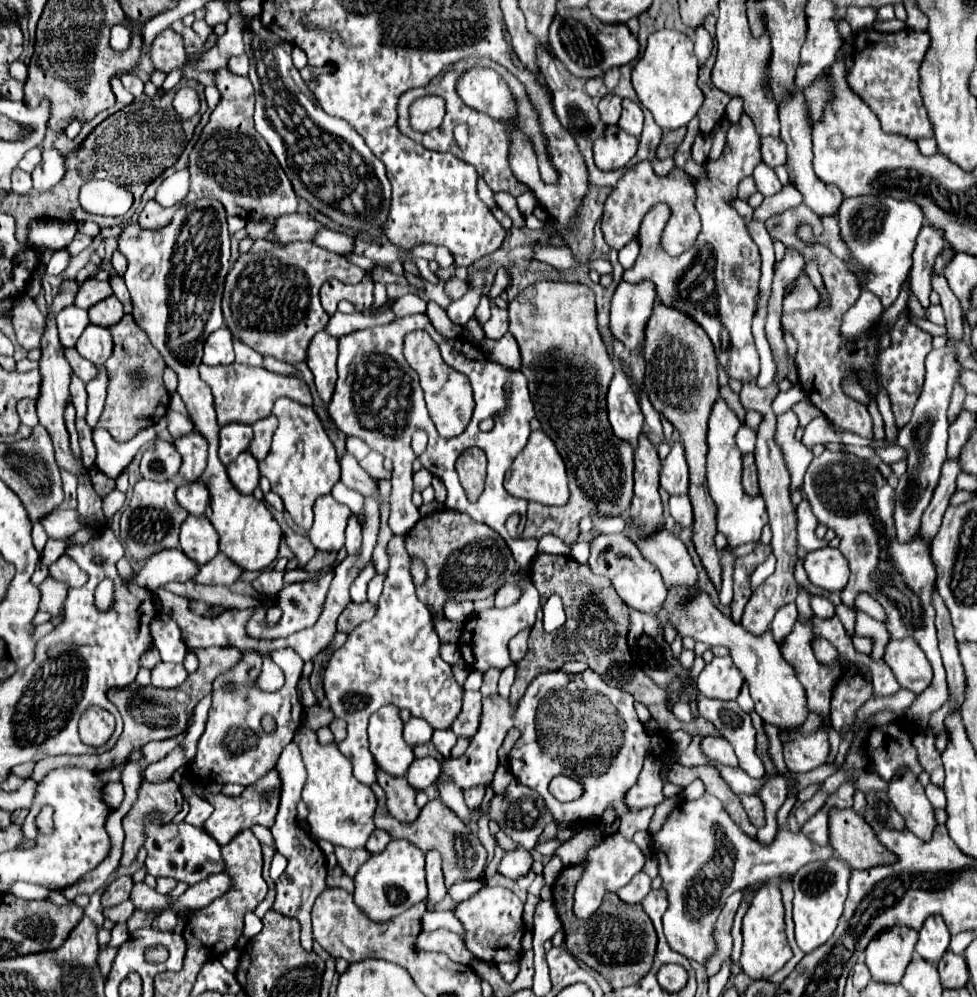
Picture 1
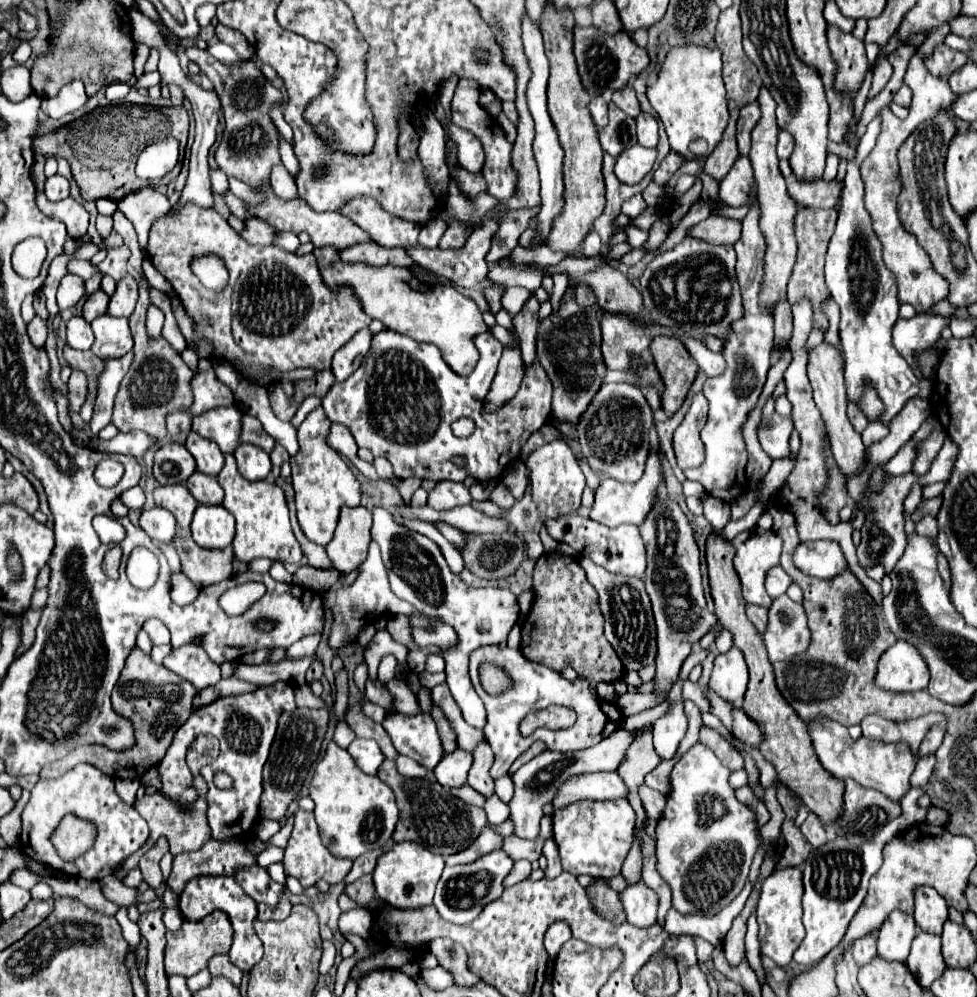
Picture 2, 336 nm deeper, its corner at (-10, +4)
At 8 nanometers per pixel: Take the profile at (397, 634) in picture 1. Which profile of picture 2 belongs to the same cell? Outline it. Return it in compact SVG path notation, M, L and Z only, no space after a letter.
M354 740L348 746L348 752L354 758L356 766L366 774L376 774L380 764L384 762L384 754L374 740Z

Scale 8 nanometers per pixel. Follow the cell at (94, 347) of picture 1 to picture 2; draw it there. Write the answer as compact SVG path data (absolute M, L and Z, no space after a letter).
M98 316L92 320L92 330L96 340L92 344L92 352L102 360L120 358L132 350L132 334L128 328L128 318L114 318L114 316Z

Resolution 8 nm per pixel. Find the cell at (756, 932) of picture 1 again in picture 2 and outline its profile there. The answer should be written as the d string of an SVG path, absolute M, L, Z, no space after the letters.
M784 868L772 872L762 882L762 892L758 900L758 926L760 926L760 952L770 956L778 966L786 966L792 960L794 950L798 948L800 940L804 938L804 926L802 926L802 870L796 868Z

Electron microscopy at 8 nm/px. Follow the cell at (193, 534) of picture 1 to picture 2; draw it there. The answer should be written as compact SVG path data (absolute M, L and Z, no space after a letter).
M198 506L190 528L202 548L226 548L234 540L234 516L222 506Z

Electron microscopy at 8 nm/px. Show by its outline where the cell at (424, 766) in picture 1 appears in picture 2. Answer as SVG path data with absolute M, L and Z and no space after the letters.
M458 748L456 752L446 754L440 760L440 764L434 770L434 776L444 788L460 788L466 784L470 766L472 766L472 754Z

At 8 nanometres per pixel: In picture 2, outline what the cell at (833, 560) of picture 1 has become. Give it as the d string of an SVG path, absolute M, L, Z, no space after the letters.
M814 540L800 542L794 552L794 566L808 576L834 578L846 568L846 558L836 542Z

